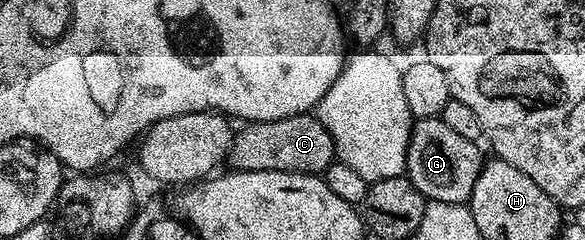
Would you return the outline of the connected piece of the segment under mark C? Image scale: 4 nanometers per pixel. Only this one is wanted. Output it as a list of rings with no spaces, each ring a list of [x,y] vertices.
[[[315,114],[280,120],[257,120],[242,125],[231,143],[229,164],[236,172],[309,172],[322,174],[336,159],[334,138]]]

